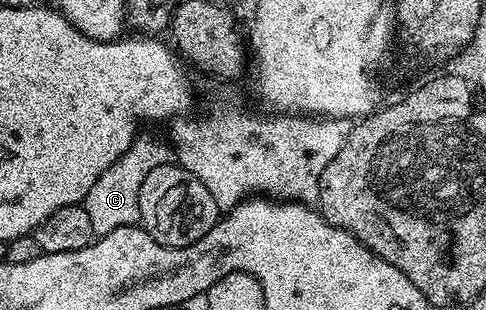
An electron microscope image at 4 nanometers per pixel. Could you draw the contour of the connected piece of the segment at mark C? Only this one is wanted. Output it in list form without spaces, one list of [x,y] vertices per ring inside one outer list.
[[[137,135],[136,140],[90,186],[86,198],[82,201],[86,214],[90,214],[90,226],[97,237],[110,234],[110,230],[130,228],[140,224],[140,191],[142,182],[146,182],[146,174],[163,164],[173,163],[174,149],[171,143],[155,140],[152,136]]]

